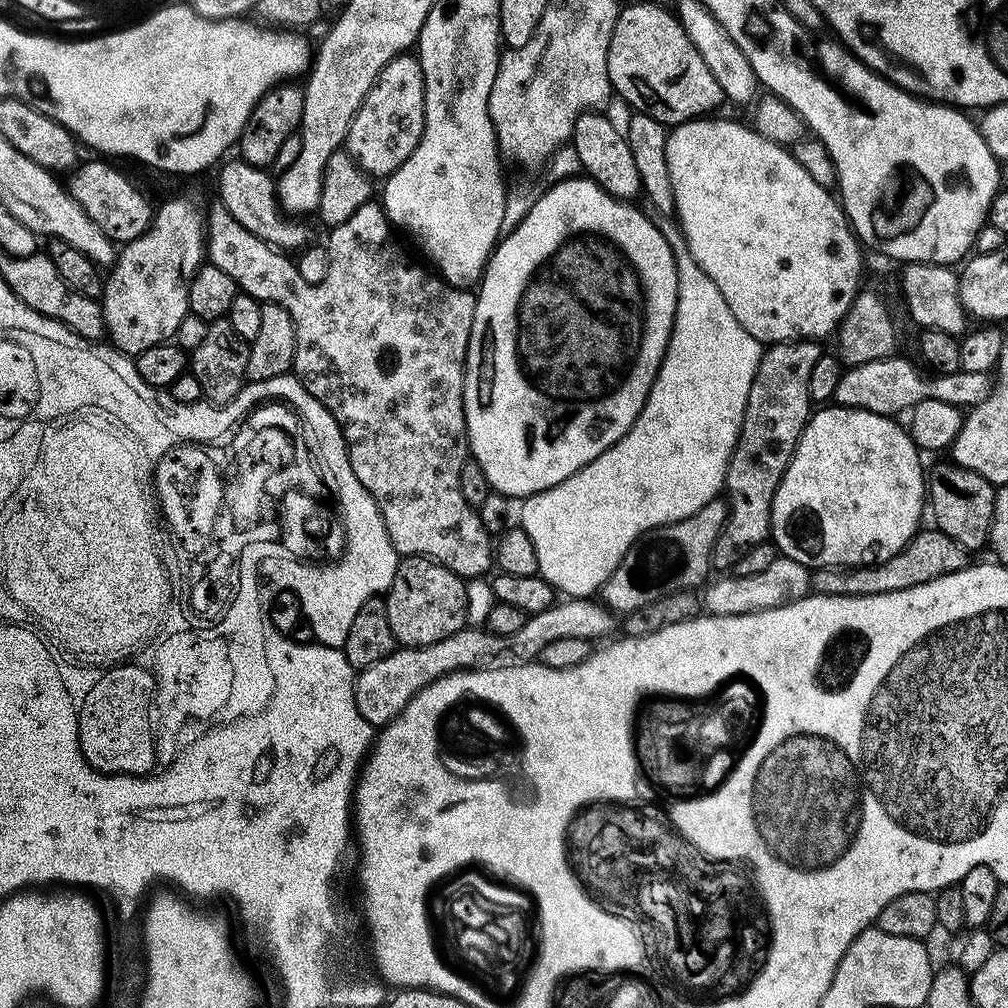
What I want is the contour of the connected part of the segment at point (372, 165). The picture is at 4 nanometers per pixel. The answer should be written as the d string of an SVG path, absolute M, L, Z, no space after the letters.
M401 54L395 56L388 65L378 74L376 85L366 94L362 106L354 114L350 122L350 130L346 141L346 150L358 162L363 172L373 178L379 176L395 177L399 173L402 162L414 154L418 142L422 138L424 129L424 75L419 59L412 54Z

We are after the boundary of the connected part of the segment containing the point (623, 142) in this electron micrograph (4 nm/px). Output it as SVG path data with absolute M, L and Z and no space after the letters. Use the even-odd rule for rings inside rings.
M585 110L574 122L570 148L576 151L576 160L585 168L587 179L605 188L611 196L619 200L635 201L641 195L640 175L630 154L627 135L616 129L616 124L600 110Z

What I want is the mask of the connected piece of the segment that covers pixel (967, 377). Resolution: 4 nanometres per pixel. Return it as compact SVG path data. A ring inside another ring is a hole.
M893 354L886 358L878 358L874 362L862 362L845 367L832 400L842 408L861 408L870 414L896 418L899 417L899 412L907 413L923 400L950 402L950 406L967 410L992 393L994 380L989 374L970 374L962 371L945 376L929 374L919 363L911 364L906 357L900 355Z

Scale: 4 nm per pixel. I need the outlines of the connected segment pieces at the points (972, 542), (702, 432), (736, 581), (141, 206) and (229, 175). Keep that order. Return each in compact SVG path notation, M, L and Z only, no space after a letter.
M951 462L931 469L926 480L926 500L930 505L930 516L936 519L935 527L942 534L954 538L969 554L976 554L988 542L990 522L994 518L994 498L997 486L991 484L974 470L966 470Z
M665 231L664 237L674 254L674 262L678 270L678 306L674 314L674 326L670 334L668 349L662 358L658 374L654 378L654 386L650 390L634 426L630 426L628 433L618 442L614 442L614 446L610 446L605 452L598 454L598 458L594 458L594 462L590 462L586 466L582 466L582 470L570 474L570 478L558 482L558 486L529 496L521 503L524 505L520 508L518 524L530 536L530 542L534 544L534 554L538 554L538 573L544 577L547 584L552 585L557 593L564 592L560 594L568 598L595 597L602 585L610 578L610 574L614 574L620 559L628 553L628 547L642 533L650 531L651 528L686 518L690 514L694 514L694 510L702 510L702 506L706 506L706 502L717 499L724 486L728 463L732 457L736 439L740 437L740 427L746 410L746 398L750 394L750 382L754 382L754 374L758 370L762 345L759 340L746 334L746 330L742 330L738 318L734 318L730 306L726 306L726 298L722 298L722 290L718 290L718 286L714 286L710 274L706 274L706 270L702 270L702 266L698 266L698 262L694 262L694 254L690 254L683 235L673 232Z
M777 555L774 563L759 574L746 574L745 576L724 574L721 576L724 577L716 581L713 579L702 592L702 608L709 616L733 616L770 610L777 606L798 602L812 592L812 572L805 564L794 562L788 556Z
M104 158L92 159L96 160L85 159L72 169L66 180L67 190L74 202L86 210L86 218L90 218L90 222L94 222L102 234L106 234L117 245L129 244L150 226L154 204L148 201L147 194L122 169L112 165L115 163Z
M233 158L229 164L223 164L219 165L219 168L221 167L219 203L224 204L226 210L230 210L230 214L234 214L234 218L238 218L238 222L242 222L242 226L246 226L246 230L250 230L250 234L262 238L277 250L292 250L288 248L300 250L309 243L307 226L299 219L286 214L284 209L280 207L280 199L276 196L276 180L273 177L268 177L269 173L265 169L250 166L239 158Z

